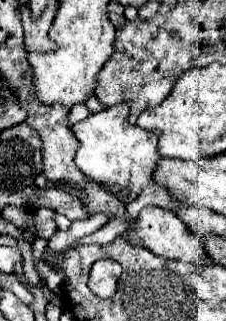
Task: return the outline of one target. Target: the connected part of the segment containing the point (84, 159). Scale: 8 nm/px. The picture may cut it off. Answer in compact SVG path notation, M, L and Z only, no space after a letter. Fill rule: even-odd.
M117 103L99 113L91 113L87 119L73 125L73 133L79 141L75 165L85 177L101 183L125 205L135 201L137 195L151 183L153 171L161 159L161 155L157 153L157 133L129 125L127 115L129 105Z

